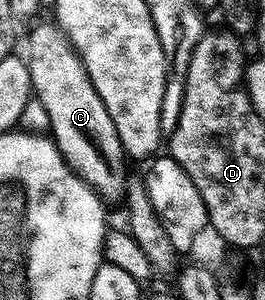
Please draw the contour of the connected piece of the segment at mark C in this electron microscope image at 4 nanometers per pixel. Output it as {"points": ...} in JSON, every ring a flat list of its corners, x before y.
{"points":[[56,24,41,25,34,31,29,41,27,64,36,100,47,107,51,137,65,162,102,202,120,202,127,192,127,158,115,131,115,123,111,115,107,115,103,99,99,99,80,59]]}

